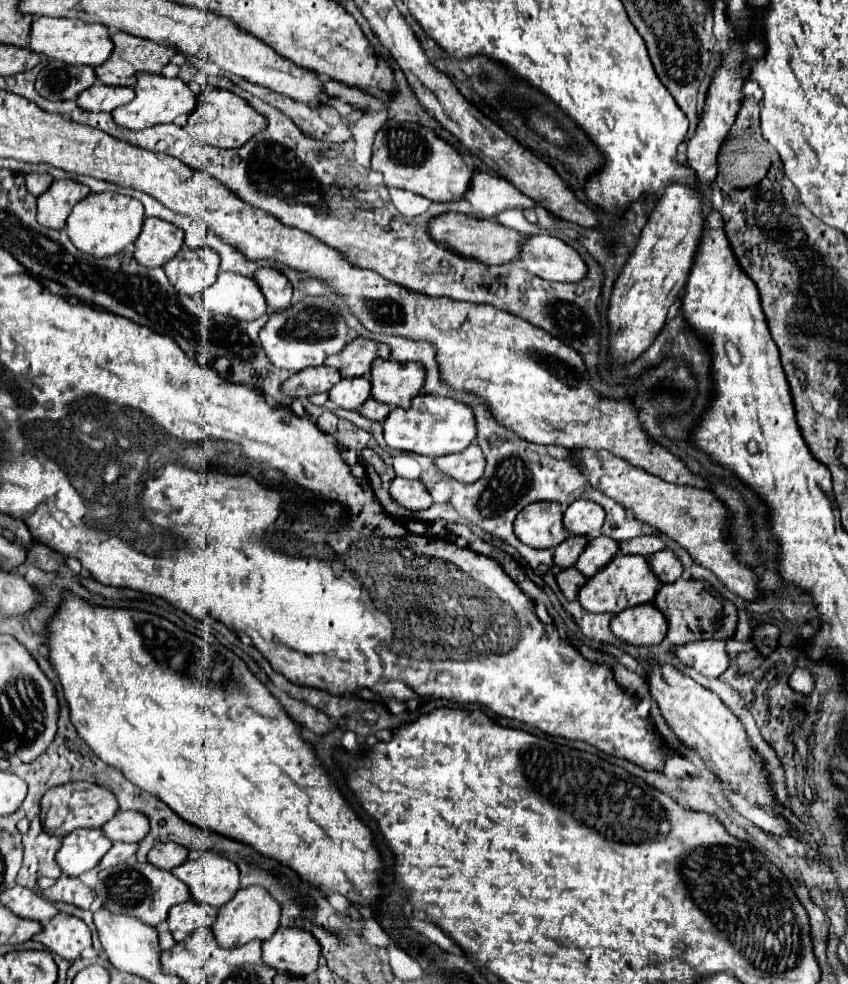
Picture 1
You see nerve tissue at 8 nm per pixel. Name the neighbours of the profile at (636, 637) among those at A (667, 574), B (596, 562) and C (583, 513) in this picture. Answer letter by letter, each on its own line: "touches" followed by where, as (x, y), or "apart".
A: apart
B: apart
C: apart

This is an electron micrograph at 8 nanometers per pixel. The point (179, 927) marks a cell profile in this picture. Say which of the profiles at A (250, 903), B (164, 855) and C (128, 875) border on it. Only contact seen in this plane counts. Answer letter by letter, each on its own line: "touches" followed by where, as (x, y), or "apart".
A: touches (216, 917)
B: apart
C: touches (174, 905)

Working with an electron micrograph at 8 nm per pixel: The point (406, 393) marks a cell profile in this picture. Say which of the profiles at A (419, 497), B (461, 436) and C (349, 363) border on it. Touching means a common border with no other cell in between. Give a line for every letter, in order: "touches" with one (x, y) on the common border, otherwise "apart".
A: apart
B: touches (410, 403)
C: touches (374, 361)

